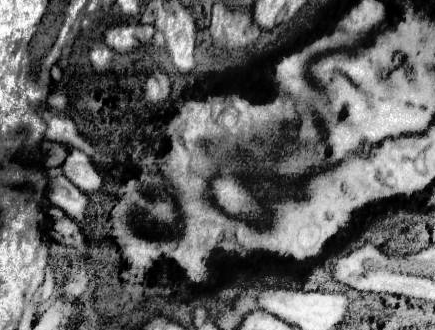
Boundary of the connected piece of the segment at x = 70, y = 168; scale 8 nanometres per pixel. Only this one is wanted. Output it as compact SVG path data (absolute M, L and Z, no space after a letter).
M73 149L61 167L65 175L87 193L95 193L103 187L103 173L97 171L93 161L79 149Z

